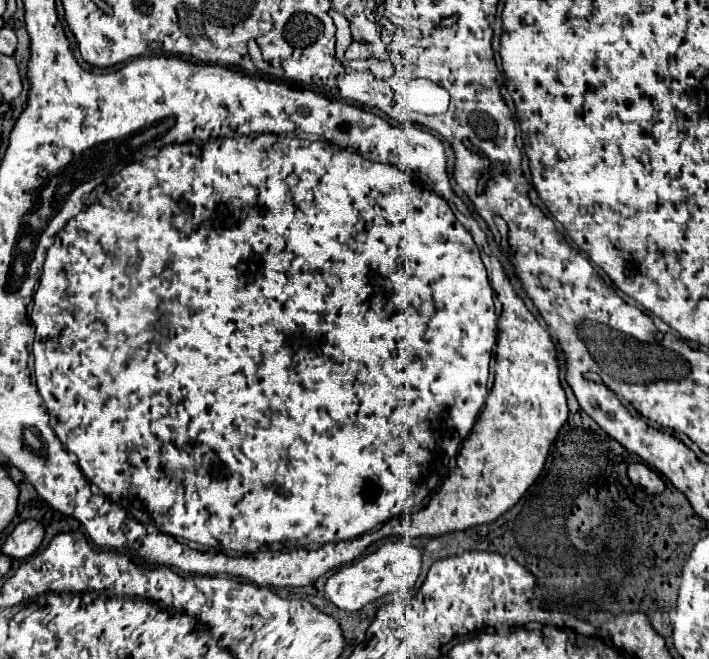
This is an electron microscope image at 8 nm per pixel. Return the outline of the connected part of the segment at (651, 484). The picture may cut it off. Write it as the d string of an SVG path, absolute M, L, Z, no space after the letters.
M632 463L628 467L628 477L636 487L644 489L650 495L660 495L666 489L666 483L662 481L662 477L644 463Z

